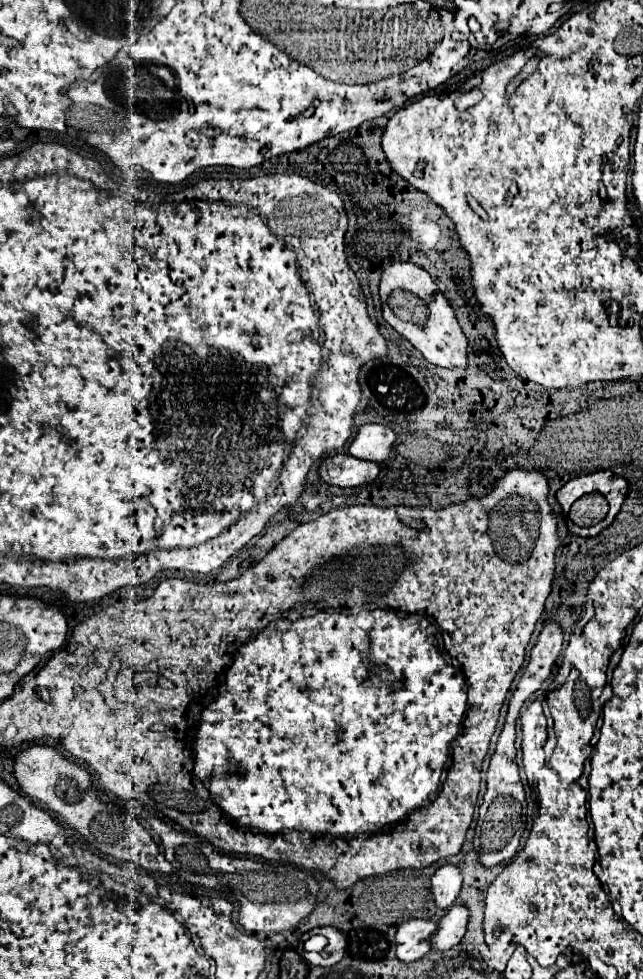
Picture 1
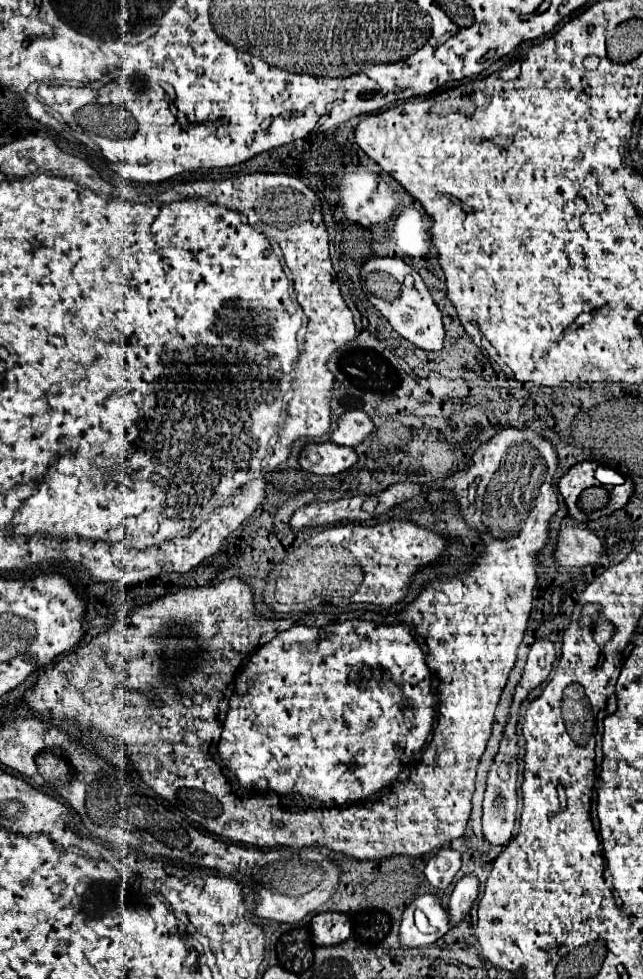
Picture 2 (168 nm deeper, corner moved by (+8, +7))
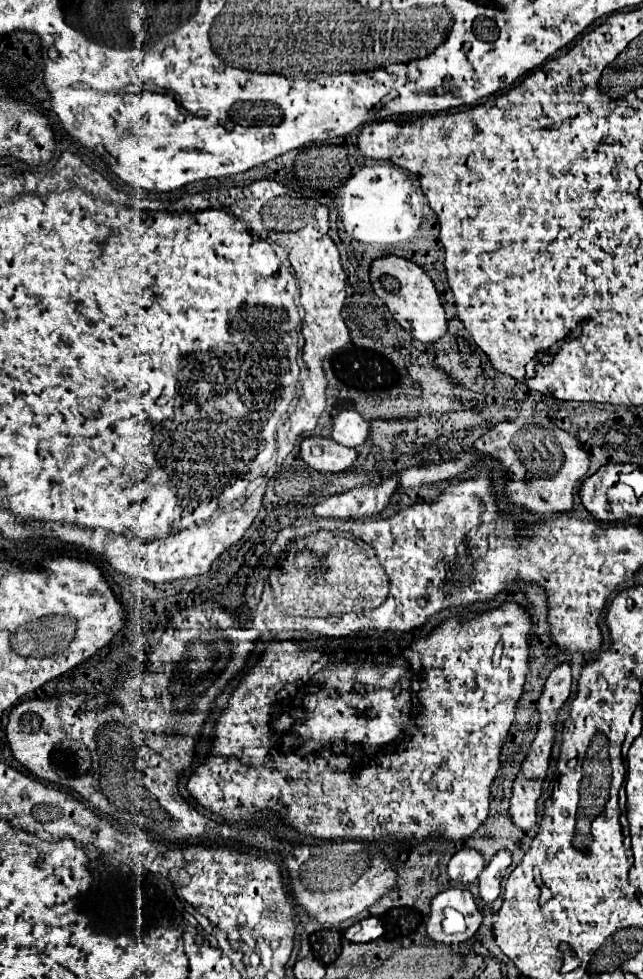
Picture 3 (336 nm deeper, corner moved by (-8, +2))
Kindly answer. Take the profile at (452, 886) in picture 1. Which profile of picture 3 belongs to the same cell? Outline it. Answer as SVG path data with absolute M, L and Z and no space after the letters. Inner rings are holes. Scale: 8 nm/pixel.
M462 848L458 850L448 864L448 876L454 882L462 882L462 884L472 884L480 872L484 870L486 862L484 856L474 850L474 848Z

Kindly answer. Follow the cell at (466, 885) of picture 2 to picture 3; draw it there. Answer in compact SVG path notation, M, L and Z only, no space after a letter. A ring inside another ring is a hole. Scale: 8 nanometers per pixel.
M500 850L490 864L484 868L484 872L478 878L478 886L480 886L480 896L484 900L484 904L490 904L498 898L500 894L500 884L502 884L502 876L506 872L506 868L512 862L512 854L508 850Z

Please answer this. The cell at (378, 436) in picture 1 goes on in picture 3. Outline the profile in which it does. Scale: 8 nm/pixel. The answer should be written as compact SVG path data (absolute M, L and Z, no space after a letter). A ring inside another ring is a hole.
M340 412L332 420L332 434L330 434L330 438L334 438L338 444L356 448L356 446L364 444L370 438L370 426L356 412Z

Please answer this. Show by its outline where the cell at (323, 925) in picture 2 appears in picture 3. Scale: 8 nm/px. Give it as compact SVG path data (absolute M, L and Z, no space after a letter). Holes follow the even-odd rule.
M376 916L364 918L364 920L356 922L354 926L350 926L344 934L350 942L372 942L384 934L384 926L382 926L382 920Z

